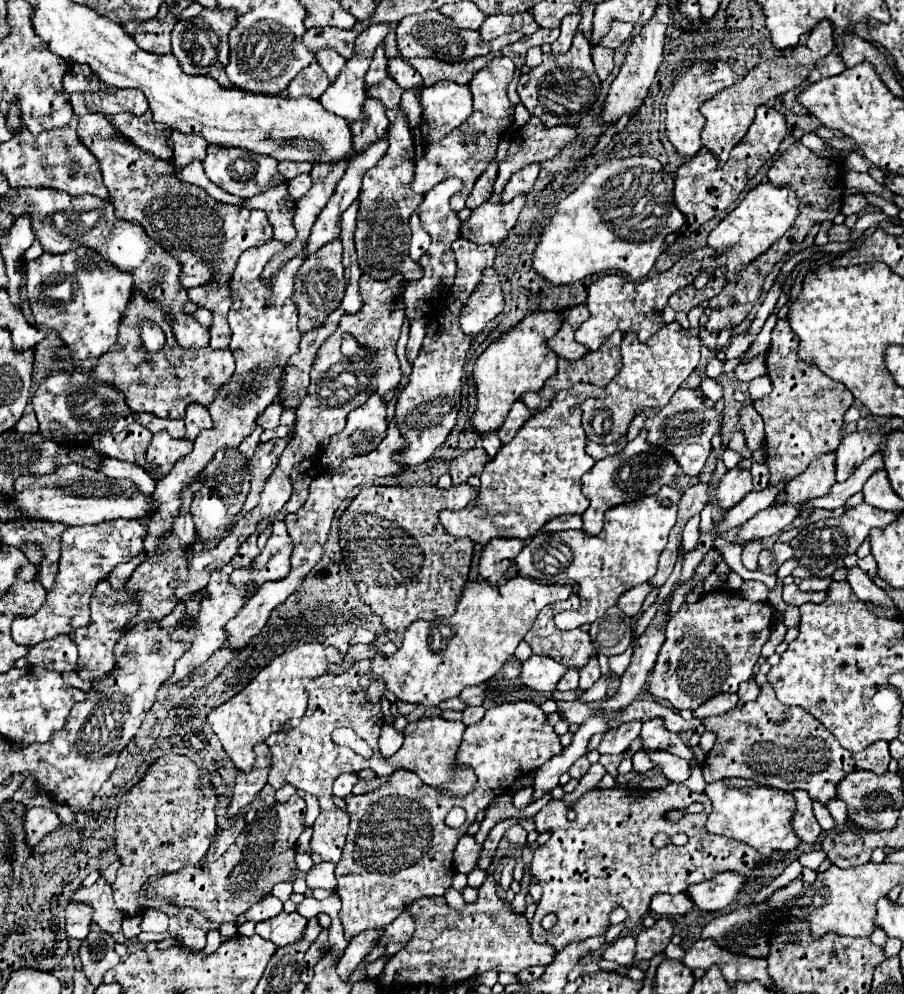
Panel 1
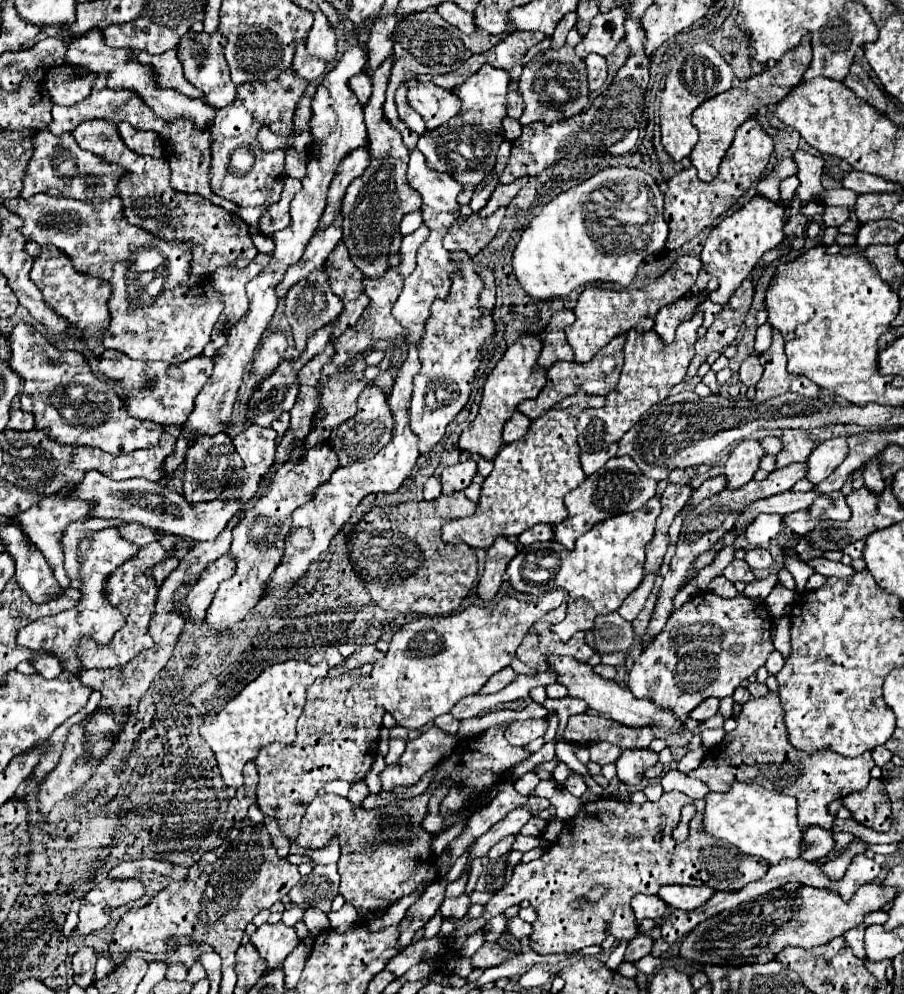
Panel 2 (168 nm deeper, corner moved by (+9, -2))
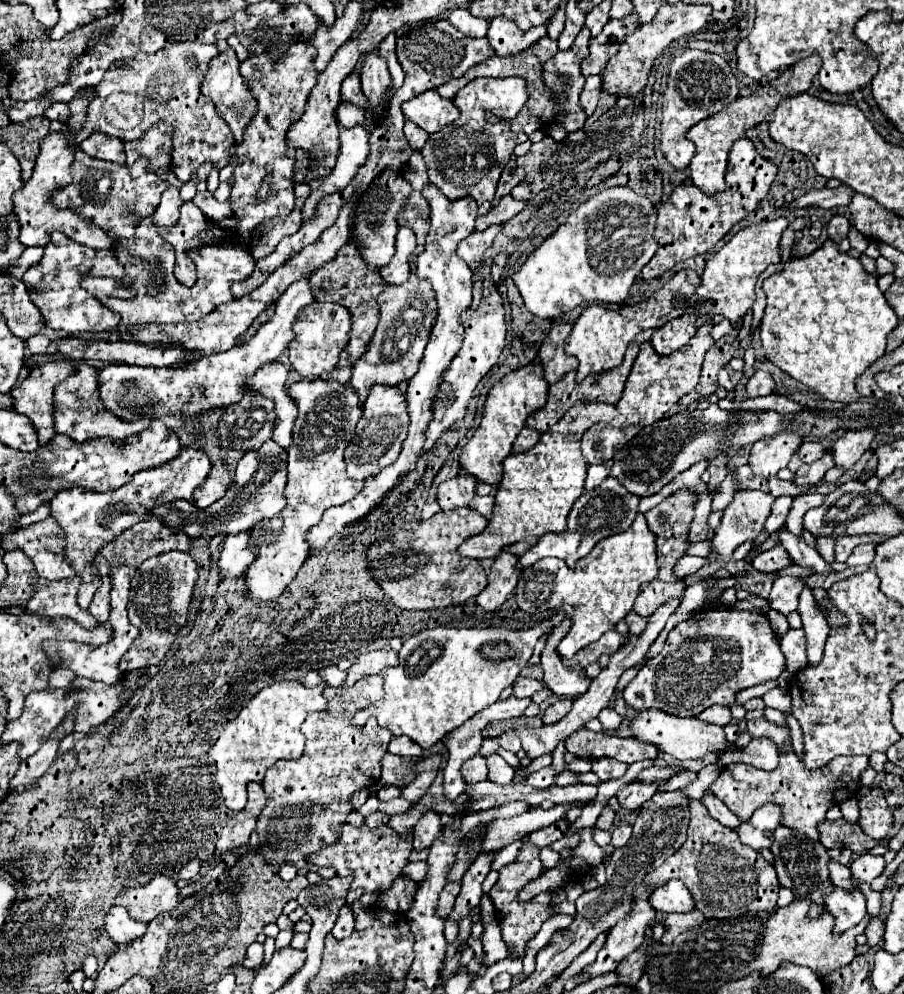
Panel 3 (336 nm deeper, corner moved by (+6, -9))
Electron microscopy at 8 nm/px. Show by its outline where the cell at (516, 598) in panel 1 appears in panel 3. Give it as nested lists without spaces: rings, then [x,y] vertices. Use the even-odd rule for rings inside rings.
[[[558,611],[556,615],[538,621],[536,625],[528,629],[502,629],[502,627],[434,627],[434,629],[424,629],[410,639],[404,641],[398,657],[400,663],[396,667],[384,669],[384,697],[368,707],[368,715],[374,715],[378,719],[380,727],[386,727],[392,731],[392,735],[408,735],[414,743],[420,747],[428,749],[436,741],[440,741],[450,729],[456,729],[462,725],[466,719],[482,711],[484,707],[492,705],[502,689],[510,687],[514,677],[520,673],[520,669],[528,663],[532,649],[536,641],[540,639],[542,633],[552,631],[554,625],[558,625],[566,613]],[[484,645],[496,645],[498,651],[510,651],[502,659],[488,659],[484,657],[482,649]]]

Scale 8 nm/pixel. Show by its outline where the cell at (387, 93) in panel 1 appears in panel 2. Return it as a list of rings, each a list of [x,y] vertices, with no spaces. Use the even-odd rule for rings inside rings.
[[[357,74],[349,80],[349,88],[357,96],[361,104],[367,104],[367,98],[371,98],[371,78],[367,74]]]

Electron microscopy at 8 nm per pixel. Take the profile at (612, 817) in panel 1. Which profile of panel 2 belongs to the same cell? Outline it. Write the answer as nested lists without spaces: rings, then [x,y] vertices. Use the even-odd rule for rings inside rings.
[[[679,790],[665,792],[659,802],[625,804],[613,798],[599,798],[585,804],[539,860],[515,868],[513,880],[499,894],[491,896],[481,918],[473,919],[449,936],[448,947],[461,949],[463,942],[493,916],[529,900],[539,912],[537,922],[533,922],[531,950],[537,954],[575,952],[587,946],[599,946],[607,934],[613,934],[617,940],[631,940],[637,934],[635,916],[631,914],[631,898],[635,894],[655,894],[663,884],[711,886],[715,892],[737,892],[749,882],[761,880],[769,870],[769,862],[765,858],[751,858],[735,850],[729,842],[705,834],[701,830],[703,814],[705,802],[687,798]],[[685,804],[695,804],[697,814],[689,822],[689,838],[675,842],[671,834],[679,824],[679,812]],[[659,826],[663,826],[663,840],[655,842],[653,838]],[[595,884],[605,884],[607,894],[597,904],[591,904],[587,892]],[[573,900],[585,900],[585,906],[575,910],[571,906]]]

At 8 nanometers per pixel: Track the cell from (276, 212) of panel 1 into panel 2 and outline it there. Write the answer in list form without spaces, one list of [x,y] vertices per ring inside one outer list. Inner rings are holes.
[[[255,206],[255,208],[239,208],[237,214],[243,218],[243,222],[247,222],[247,226],[257,228],[259,224],[259,214],[265,210],[267,206]]]

